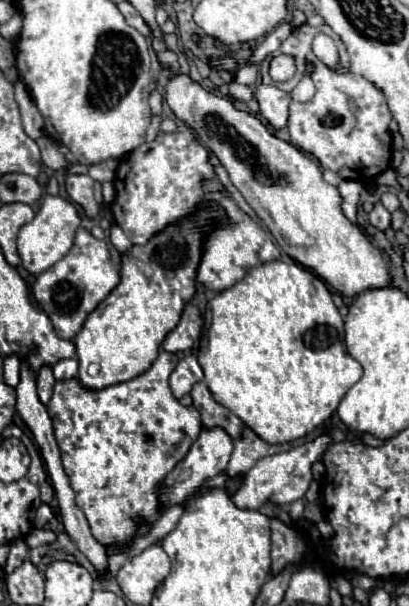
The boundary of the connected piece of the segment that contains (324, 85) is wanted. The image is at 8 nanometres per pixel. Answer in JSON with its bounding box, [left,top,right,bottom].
[260,24,392,182]

